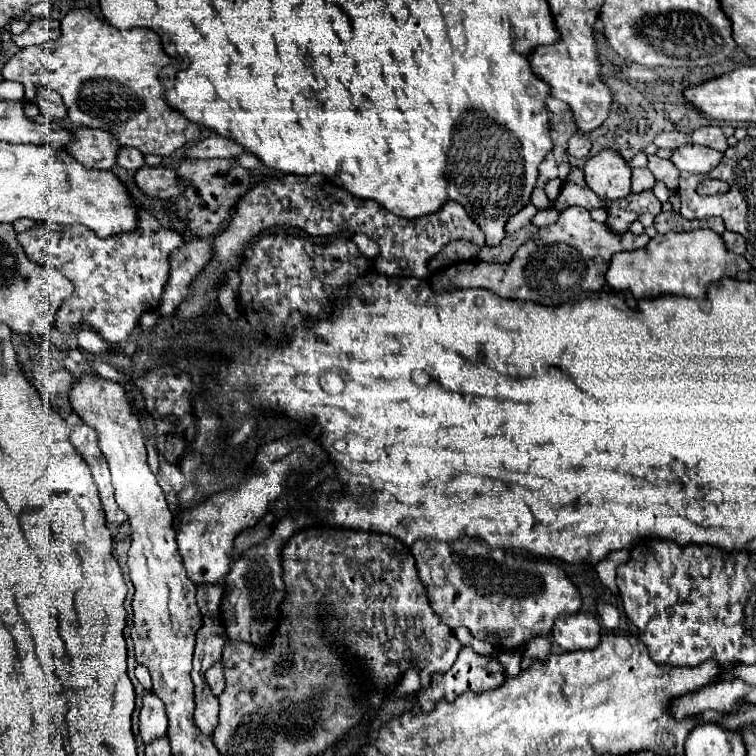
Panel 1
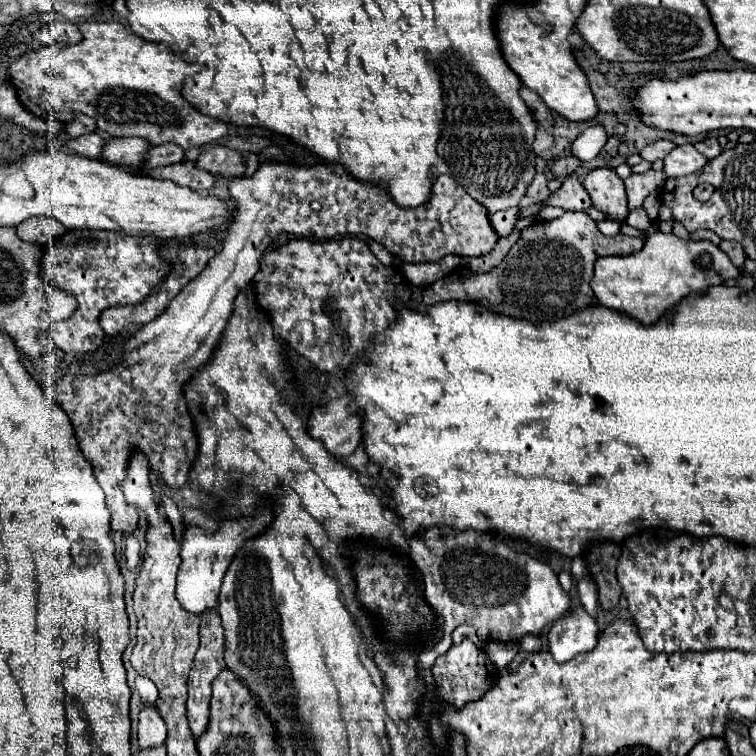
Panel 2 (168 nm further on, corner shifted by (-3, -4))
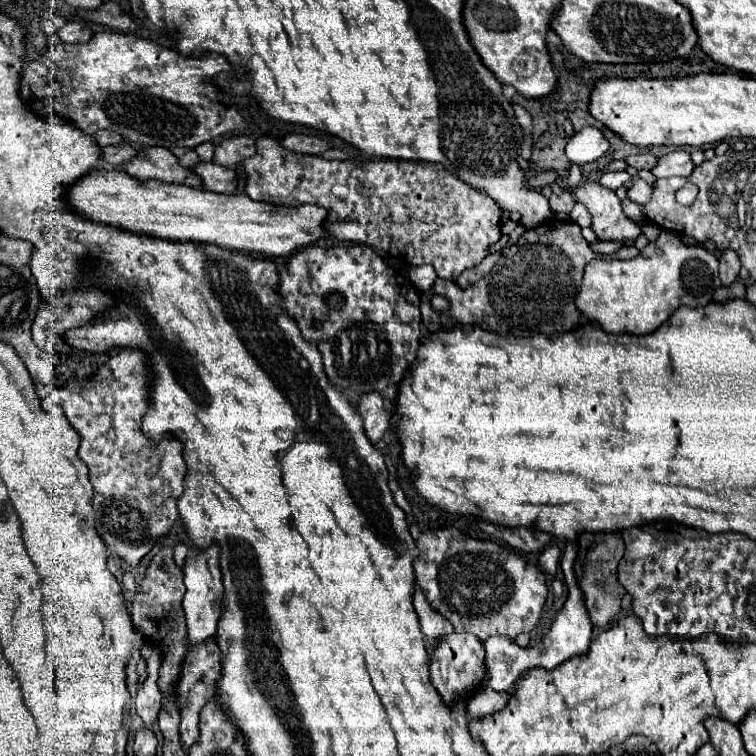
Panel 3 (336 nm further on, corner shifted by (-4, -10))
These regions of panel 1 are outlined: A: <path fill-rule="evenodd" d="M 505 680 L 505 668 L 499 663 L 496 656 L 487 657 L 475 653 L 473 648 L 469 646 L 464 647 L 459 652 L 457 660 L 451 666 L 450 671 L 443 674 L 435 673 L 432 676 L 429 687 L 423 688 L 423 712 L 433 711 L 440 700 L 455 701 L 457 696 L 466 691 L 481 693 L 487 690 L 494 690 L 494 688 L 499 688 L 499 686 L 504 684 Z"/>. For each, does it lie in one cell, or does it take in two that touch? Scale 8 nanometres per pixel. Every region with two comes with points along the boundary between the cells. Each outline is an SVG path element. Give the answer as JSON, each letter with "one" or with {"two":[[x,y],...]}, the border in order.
{"A":"one"}

